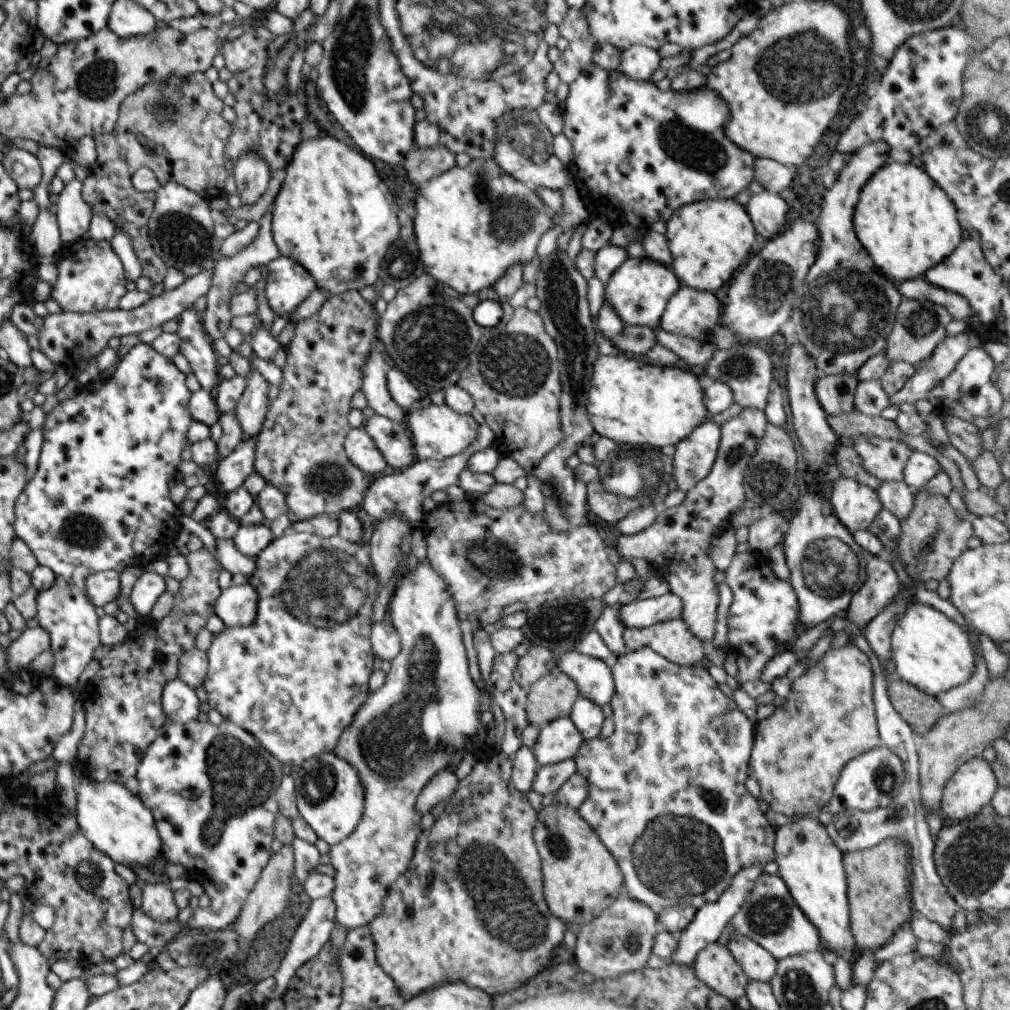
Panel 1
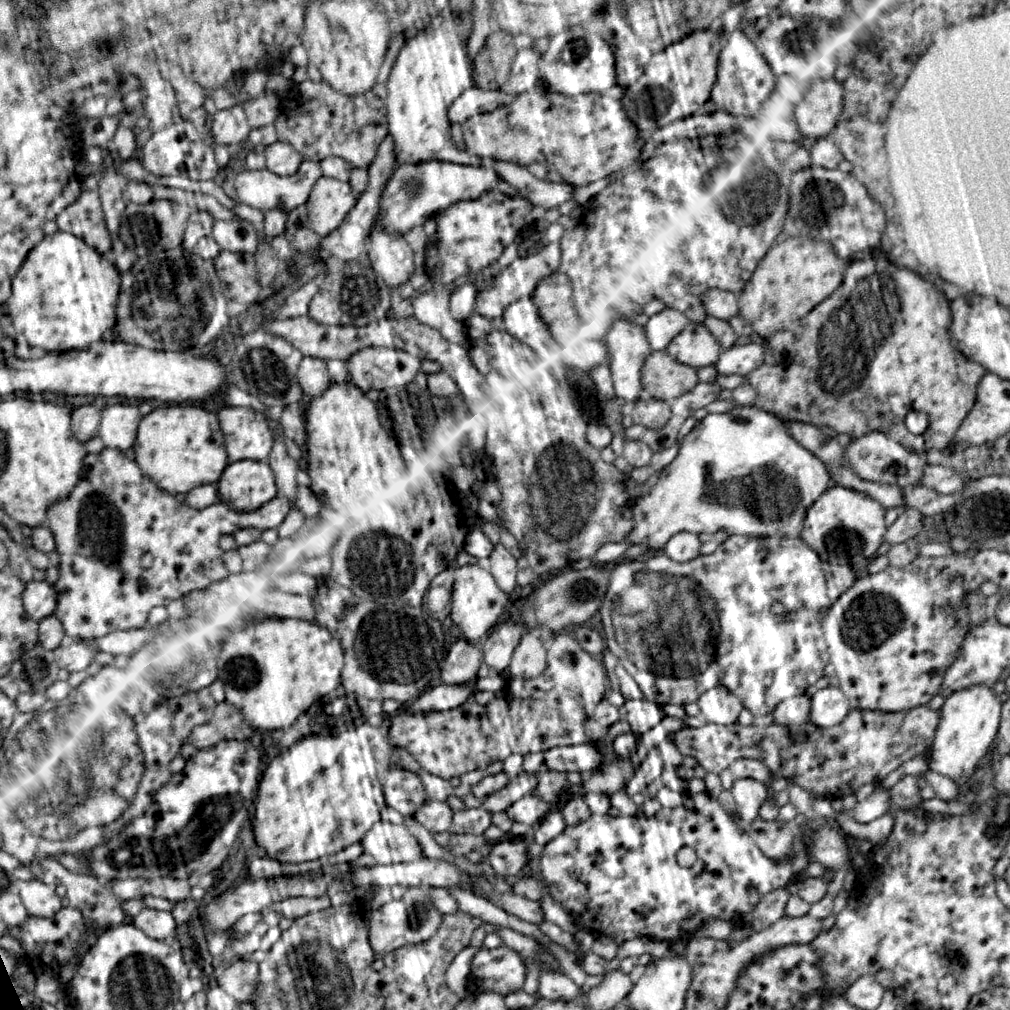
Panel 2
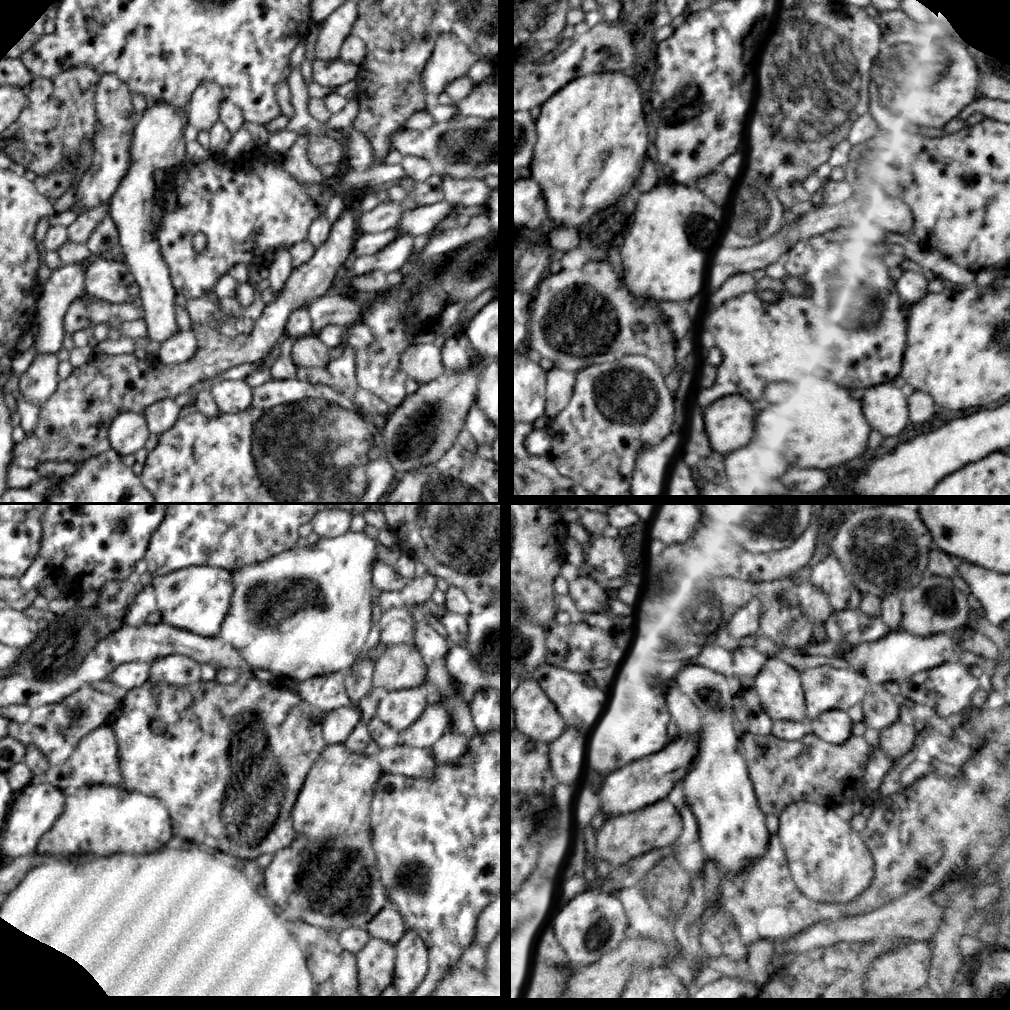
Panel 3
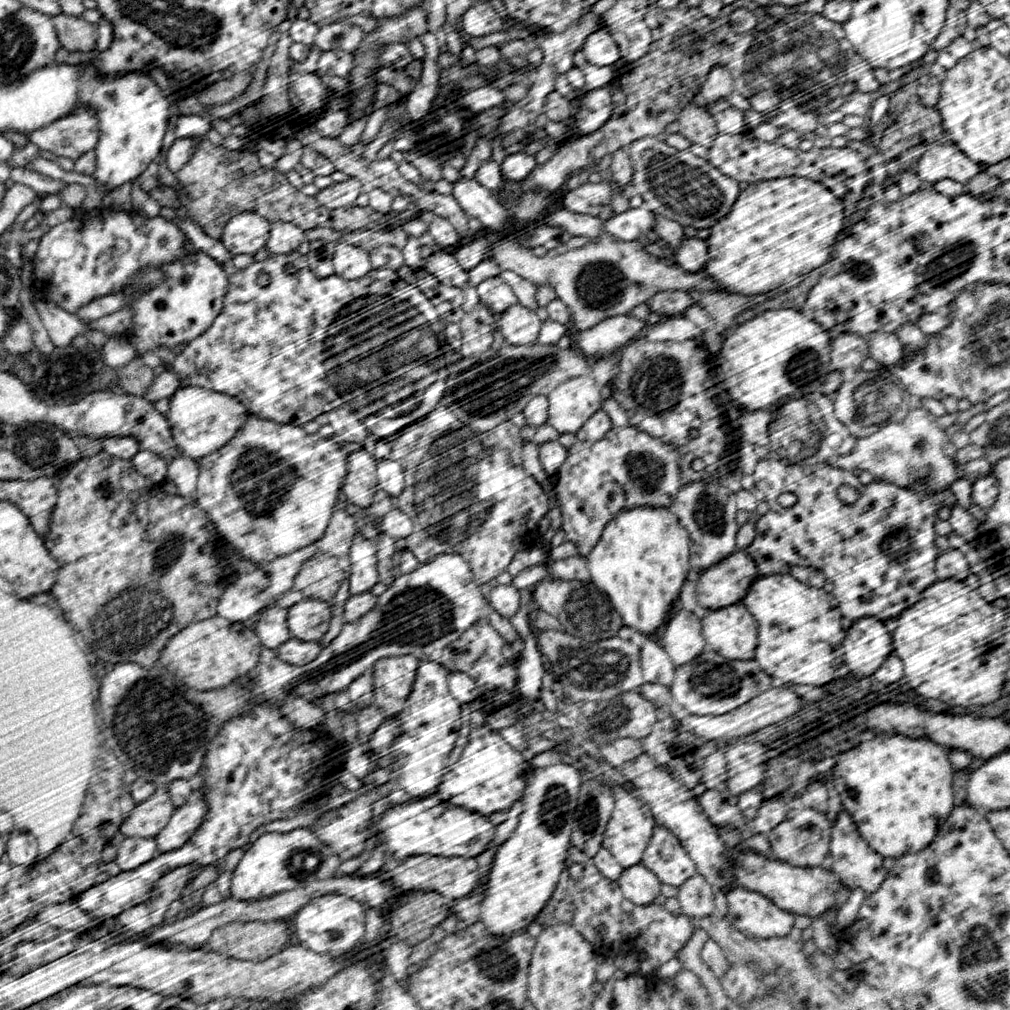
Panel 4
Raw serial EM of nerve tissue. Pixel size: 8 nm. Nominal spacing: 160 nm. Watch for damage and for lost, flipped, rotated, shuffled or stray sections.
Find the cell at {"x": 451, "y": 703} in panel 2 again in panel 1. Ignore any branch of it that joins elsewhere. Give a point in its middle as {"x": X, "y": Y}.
{"x": 374, "y": 386}

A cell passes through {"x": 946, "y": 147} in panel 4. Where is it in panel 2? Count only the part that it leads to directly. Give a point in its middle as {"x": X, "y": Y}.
{"x": 159, "y": 922}

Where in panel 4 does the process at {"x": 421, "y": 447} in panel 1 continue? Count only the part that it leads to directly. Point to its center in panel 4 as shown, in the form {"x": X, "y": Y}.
{"x": 569, "y": 407}

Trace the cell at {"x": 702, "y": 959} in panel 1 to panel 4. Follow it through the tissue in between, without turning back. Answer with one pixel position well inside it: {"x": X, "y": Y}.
{"x": 149, "y": 817}

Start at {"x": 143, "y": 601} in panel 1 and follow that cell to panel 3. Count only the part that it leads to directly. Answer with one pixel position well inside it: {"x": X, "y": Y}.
{"x": 158, "y": 141}

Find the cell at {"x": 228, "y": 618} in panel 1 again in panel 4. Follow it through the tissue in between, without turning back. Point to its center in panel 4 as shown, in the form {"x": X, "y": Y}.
{"x": 349, "y": 263}

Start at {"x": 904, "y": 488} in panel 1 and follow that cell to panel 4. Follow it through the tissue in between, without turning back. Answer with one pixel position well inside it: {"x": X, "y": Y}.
{"x": 675, "y": 871}

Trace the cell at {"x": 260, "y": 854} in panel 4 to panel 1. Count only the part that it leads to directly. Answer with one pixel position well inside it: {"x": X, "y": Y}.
{"x": 811, "y": 866}

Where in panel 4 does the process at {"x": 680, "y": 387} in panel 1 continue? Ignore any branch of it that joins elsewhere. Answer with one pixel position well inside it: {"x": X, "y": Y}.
{"x": 641, "y": 563}

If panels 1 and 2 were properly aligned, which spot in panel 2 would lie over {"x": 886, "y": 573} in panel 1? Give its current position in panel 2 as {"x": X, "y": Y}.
{"x": 387, "y": 140}

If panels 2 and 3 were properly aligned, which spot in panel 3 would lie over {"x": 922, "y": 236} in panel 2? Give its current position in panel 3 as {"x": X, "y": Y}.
{"x": 226, "y": 900}

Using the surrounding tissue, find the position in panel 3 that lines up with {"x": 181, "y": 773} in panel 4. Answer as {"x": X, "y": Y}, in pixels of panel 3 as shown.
{"x": 385, "y": 902}

